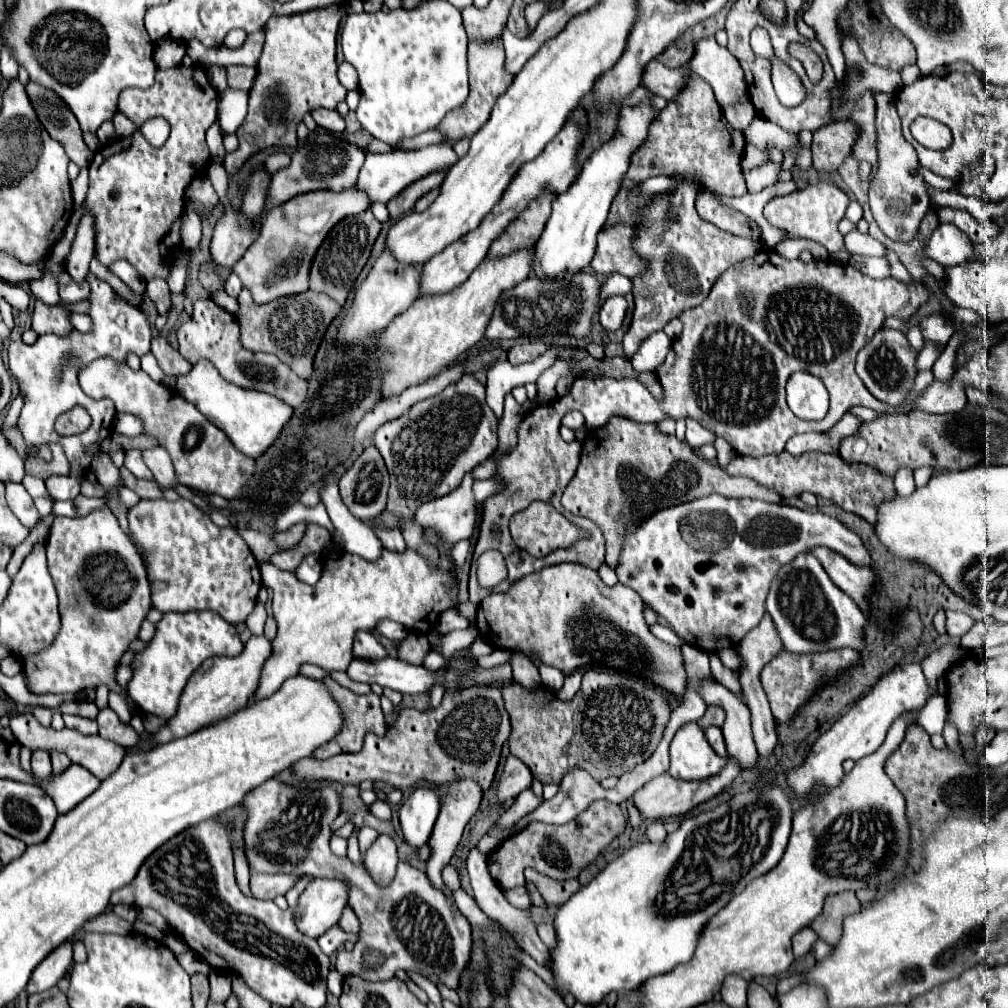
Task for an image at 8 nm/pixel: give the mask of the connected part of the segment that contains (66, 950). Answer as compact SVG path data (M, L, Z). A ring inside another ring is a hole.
M68 939L64 945L56 947L32 973L28 983L28 993L42 993L50 987L54 987L60 979L66 977L70 971L74 959L74 939Z

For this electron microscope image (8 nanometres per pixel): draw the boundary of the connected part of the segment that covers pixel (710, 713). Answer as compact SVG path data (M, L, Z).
M710 705L708 707L708 711L706 711L706 715L698 721L698 725L702 727L702 729L708 729L708 727L722 727L722 723L724 723L724 711L722 711L722 707L716 707L716 705Z

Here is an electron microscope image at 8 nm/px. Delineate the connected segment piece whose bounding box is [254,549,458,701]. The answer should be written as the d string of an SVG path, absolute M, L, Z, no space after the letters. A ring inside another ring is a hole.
M384 549L378 561L342 553L336 561L324 561L324 571L316 585L306 585L294 573L270 563L260 565L260 569L262 583L272 589L272 613L278 633L272 641L272 655L264 661L254 701L276 693L288 677L300 675L300 667L306 663L318 665L324 671L346 671L352 659L354 633L358 629L372 631L380 619L392 619L408 631L428 633L434 629L438 613L450 609L458 593L450 555L442 551L438 569L428 567L426 559L412 549L404 551L404 555Z

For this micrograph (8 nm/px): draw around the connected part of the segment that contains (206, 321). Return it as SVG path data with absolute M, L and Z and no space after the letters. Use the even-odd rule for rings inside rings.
M198 299L194 303L192 319L182 323L178 329L178 351L186 361L192 365L206 359L214 363L214 367L220 371L220 375L244 389L256 389L270 393L290 407L298 407L306 399L306 379L298 377L288 365L284 365L276 355L268 353L252 353L244 349L238 341L238 321L232 313L226 313L220 309L212 299Z

